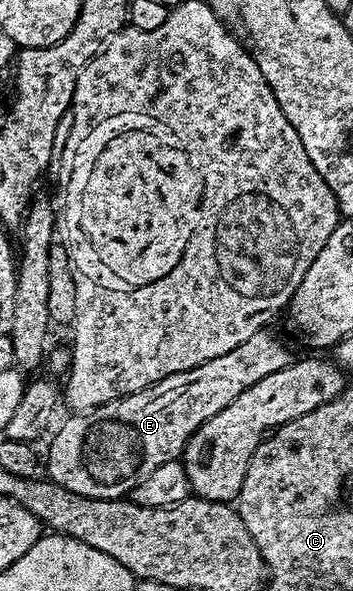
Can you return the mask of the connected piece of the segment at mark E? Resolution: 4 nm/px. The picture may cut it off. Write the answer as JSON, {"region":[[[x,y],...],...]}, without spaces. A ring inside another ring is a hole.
{"region":[[[264,328],[253,332],[253,336],[249,336],[249,340],[245,340],[245,344],[237,344],[237,348],[233,348],[233,352],[225,352],[225,356],[217,356],[217,360],[209,360],[205,364],[201,364],[192,370],[185,372],[177,372],[168,378],[162,378],[157,384],[153,384],[149,388],[145,388],[136,394],[130,394],[124,398],[113,400],[104,406],[98,406],[95,410],[86,412],[75,412],[63,422],[63,427],[55,434],[55,439],[51,442],[51,447],[47,450],[47,458],[45,454],[45,474],[52,482],[61,484],[61,488],[65,488],[70,494],[77,496],[89,496],[90,498],[111,498],[126,499],[131,491],[137,488],[139,482],[146,480],[153,472],[157,472],[157,468],[161,468],[161,464],[176,461],[182,455],[183,449],[187,446],[187,441],[197,432],[197,428],[201,428],[203,422],[207,422],[213,416],[217,416],[217,412],[221,412],[221,408],[225,408],[233,400],[237,400],[237,396],[241,396],[241,392],[245,392],[253,384],[257,384],[257,380],[265,380],[265,376],[270,376],[273,372],[281,372],[281,368],[285,368],[293,360],[293,354],[287,351],[287,346],[275,334],[270,334],[270,329]]]}

